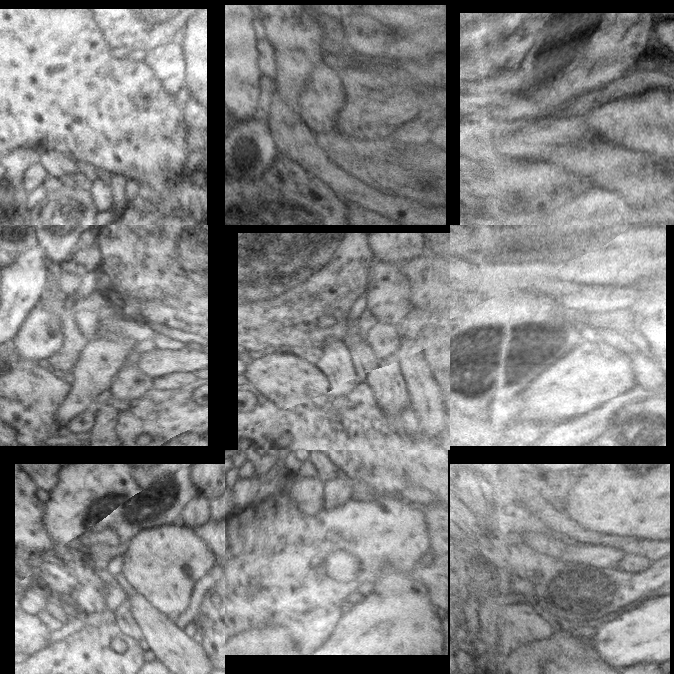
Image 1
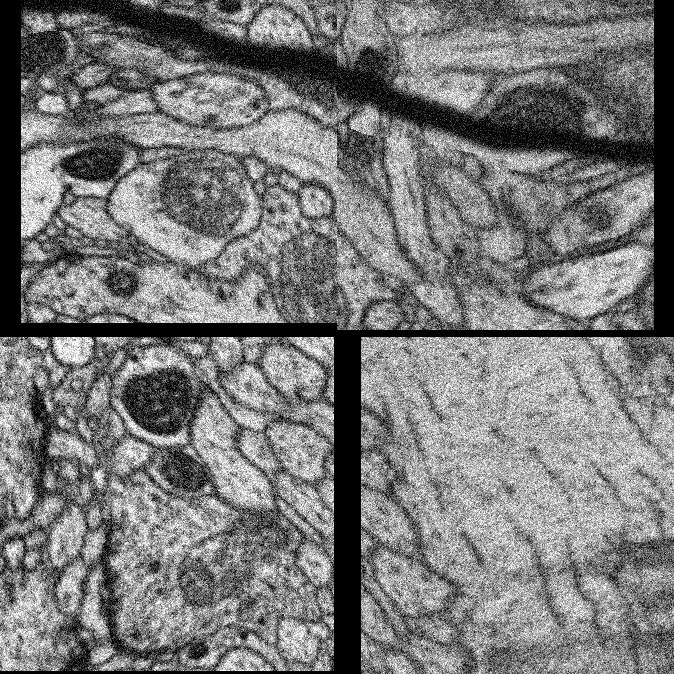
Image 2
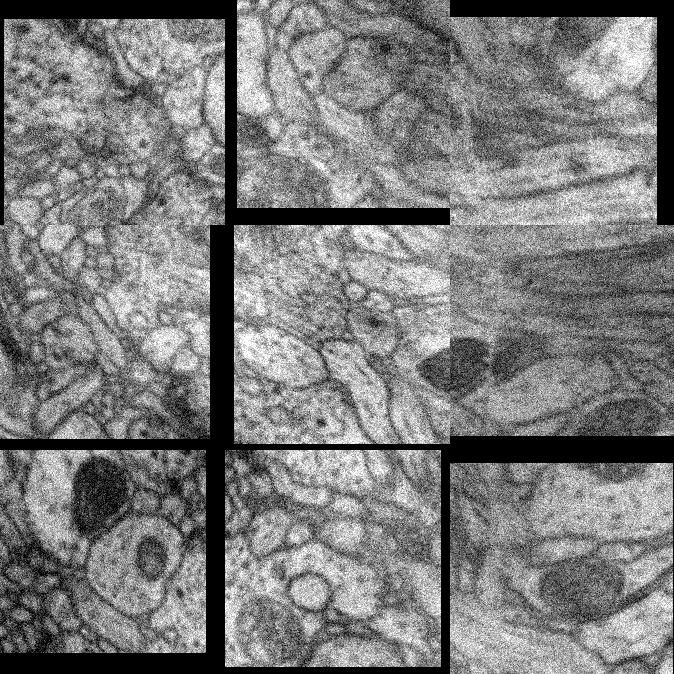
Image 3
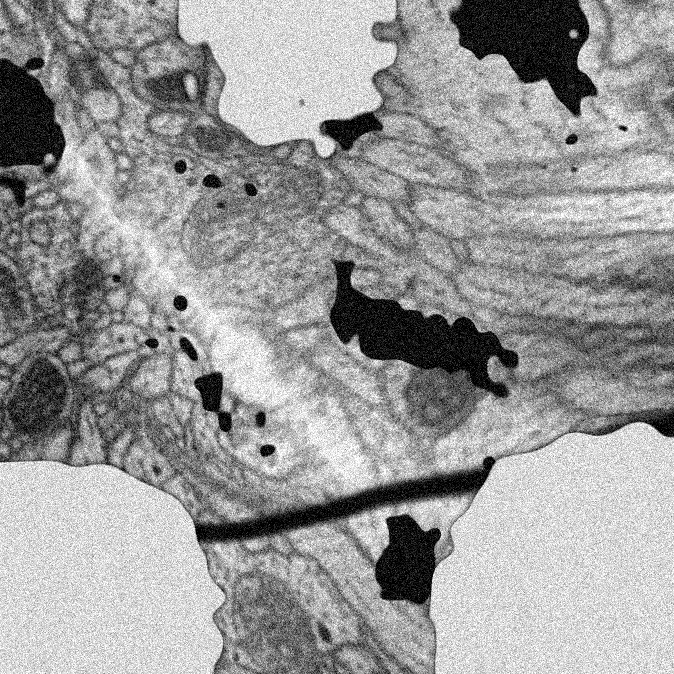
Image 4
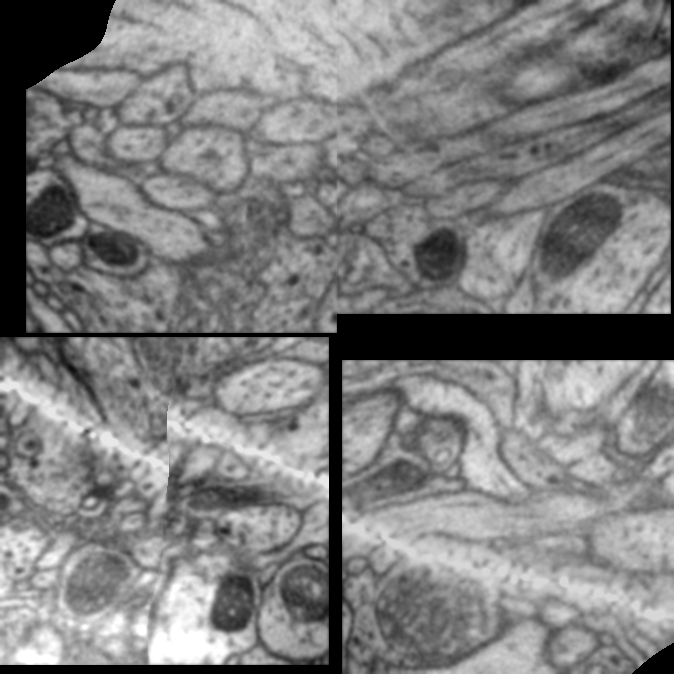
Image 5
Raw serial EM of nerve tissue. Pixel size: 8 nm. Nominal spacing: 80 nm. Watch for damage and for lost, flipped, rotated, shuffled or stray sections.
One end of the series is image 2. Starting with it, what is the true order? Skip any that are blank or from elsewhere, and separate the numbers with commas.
2, 5, 4, 3, 1

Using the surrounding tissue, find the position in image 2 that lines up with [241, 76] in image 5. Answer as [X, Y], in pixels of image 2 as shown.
[401, 412]

